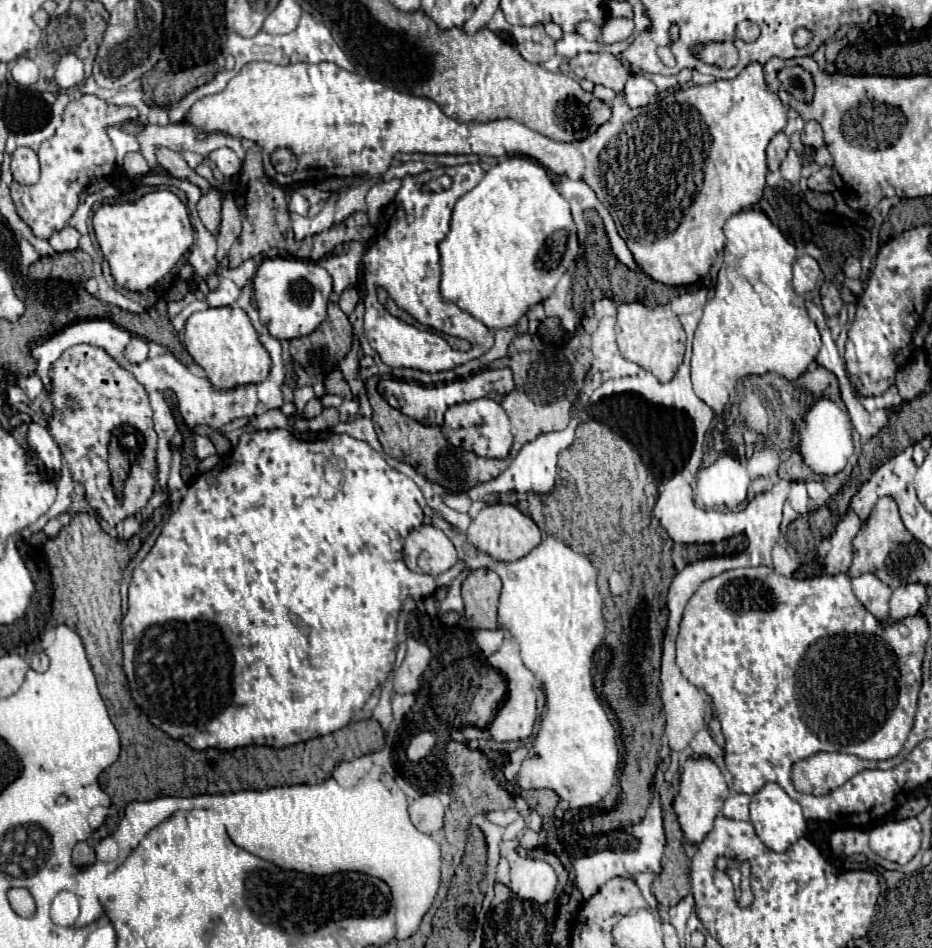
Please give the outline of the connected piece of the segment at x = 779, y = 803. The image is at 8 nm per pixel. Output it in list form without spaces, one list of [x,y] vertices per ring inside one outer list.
[[[775,782],[765,784],[757,794],[753,794],[749,808],[751,808],[751,824],[753,824],[755,832],[757,832],[757,836],[761,838],[761,842],[767,848],[771,848],[775,852],[785,852],[807,830],[807,822],[803,818],[803,810],[801,810],[799,802],[789,798],[787,792]]]

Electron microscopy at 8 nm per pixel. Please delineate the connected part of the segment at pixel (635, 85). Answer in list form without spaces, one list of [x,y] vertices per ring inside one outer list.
[[[631,76],[623,88],[623,98],[627,102],[627,106],[631,108],[639,108],[639,106],[647,106],[651,98],[655,98],[657,88],[651,80],[647,80],[645,76]]]

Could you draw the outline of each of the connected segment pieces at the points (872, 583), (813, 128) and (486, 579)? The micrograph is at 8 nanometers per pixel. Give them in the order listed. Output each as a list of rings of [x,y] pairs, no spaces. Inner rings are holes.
[[[861,574],[859,578],[853,578],[853,592],[857,600],[879,620],[885,622],[889,618],[889,600],[891,600],[891,586],[875,578],[875,574]]]
[[[811,120],[811,122],[805,124],[803,134],[801,134],[801,140],[803,140],[805,146],[813,146],[813,148],[821,148],[821,146],[825,146],[823,130],[821,130],[821,126],[819,126],[815,120]]]
[[[487,568],[473,570],[465,578],[461,590],[465,602],[465,620],[461,626],[467,630],[497,630],[497,600],[501,592],[501,578]]]

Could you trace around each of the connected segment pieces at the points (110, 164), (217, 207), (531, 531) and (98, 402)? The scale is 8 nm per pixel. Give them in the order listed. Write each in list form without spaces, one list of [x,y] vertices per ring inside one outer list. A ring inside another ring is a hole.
[[[85,94],[73,102],[63,112],[63,124],[57,128],[51,140],[45,140],[39,148],[41,178],[33,186],[11,184],[11,198],[17,208],[19,218],[33,230],[37,238],[47,240],[53,232],[67,226],[69,218],[77,210],[77,196],[99,178],[109,178],[115,168],[117,152],[107,136],[107,128],[119,128],[127,134],[137,136],[143,130],[139,122],[137,108],[115,106],[101,100],[95,94]]]
[[[213,190],[213,192],[203,194],[201,200],[197,202],[199,218],[201,218],[203,226],[213,234],[219,232],[219,224],[221,224],[221,196],[223,196],[223,192]]]
[[[491,504],[491,506],[485,506],[477,514],[477,518],[471,520],[469,530],[467,530],[467,542],[473,544],[477,550],[493,556],[499,562],[515,562],[539,546],[541,530],[529,516],[519,512],[515,506]]]
[[[87,344],[65,350],[51,370],[51,380],[51,398],[55,414],[49,424],[49,432],[59,444],[61,454],[69,464],[73,480],[83,484],[85,498],[91,504],[91,508],[109,526],[115,526],[123,522],[127,516],[137,514],[151,498],[155,486],[157,434],[153,430],[147,392],[139,386],[133,374],[119,368],[105,350]],[[121,428],[135,430],[141,436],[141,448],[137,452],[137,458],[131,462],[131,470],[125,478],[121,496],[117,496],[107,466],[107,448],[113,434]]]

